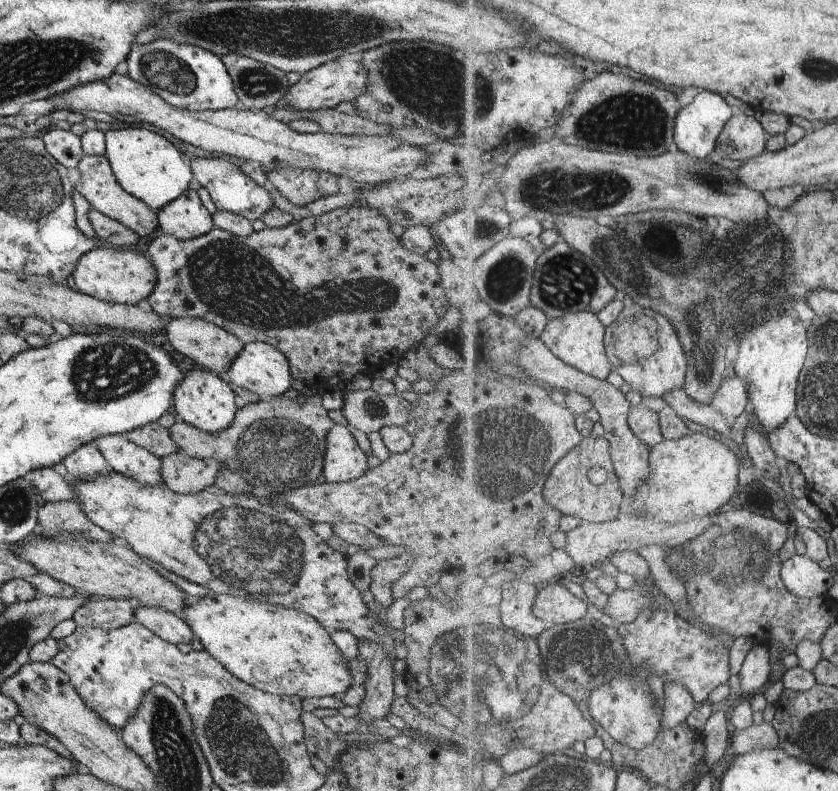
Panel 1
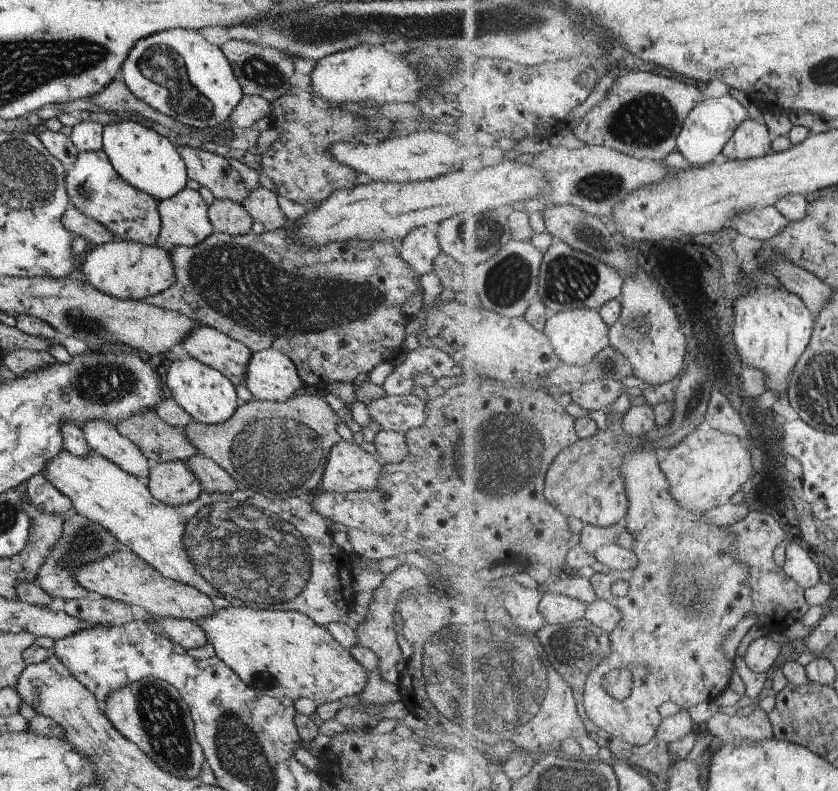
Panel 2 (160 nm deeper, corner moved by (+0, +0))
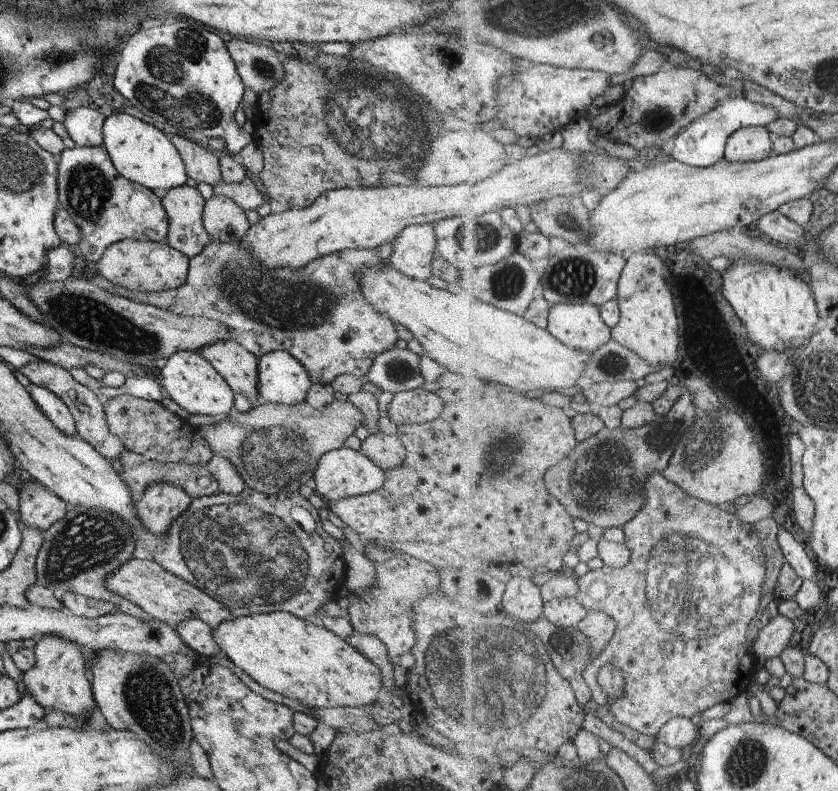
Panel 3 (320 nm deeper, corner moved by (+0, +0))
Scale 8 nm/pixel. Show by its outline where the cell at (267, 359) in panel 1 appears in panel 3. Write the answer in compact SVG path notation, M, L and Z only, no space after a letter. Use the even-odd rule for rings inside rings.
M271 351L260 356L257 376L256 389L265 403L299 404L312 383L303 365L285 351Z

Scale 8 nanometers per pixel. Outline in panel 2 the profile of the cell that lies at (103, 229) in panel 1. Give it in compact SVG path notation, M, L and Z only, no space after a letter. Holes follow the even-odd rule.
M67 206L63 211L61 222L73 238L82 238L93 246L99 246L113 240L105 227L88 216L82 215L74 206Z

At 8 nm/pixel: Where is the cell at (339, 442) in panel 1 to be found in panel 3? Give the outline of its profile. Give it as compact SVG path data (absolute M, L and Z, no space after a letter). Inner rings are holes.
M341 447L320 456L313 474L313 490L325 502L367 494L378 489L384 481L384 471L359 451Z

